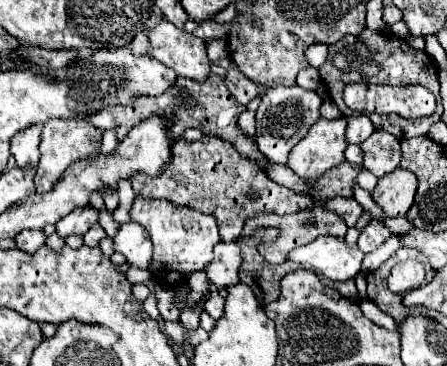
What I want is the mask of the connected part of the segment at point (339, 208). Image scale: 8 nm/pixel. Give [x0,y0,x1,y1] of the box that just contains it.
[324,196,362,226]

